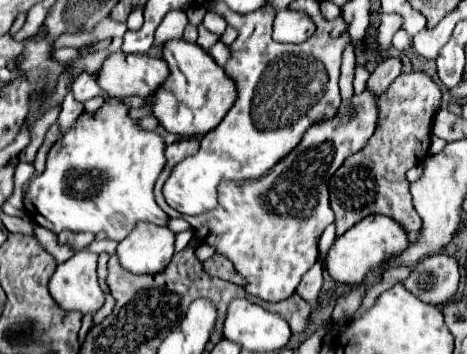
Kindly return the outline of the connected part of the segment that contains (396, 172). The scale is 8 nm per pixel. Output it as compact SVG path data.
M423 72L397 76L389 90L379 96L379 118L371 142L367 142L363 150L347 158L329 182L337 236L345 234L347 228L355 226L371 214L385 214L389 218L395 218L411 234L421 230L421 218L413 208L405 172L421 164L425 154L429 154L431 120L439 110L439 104L441 90Z

